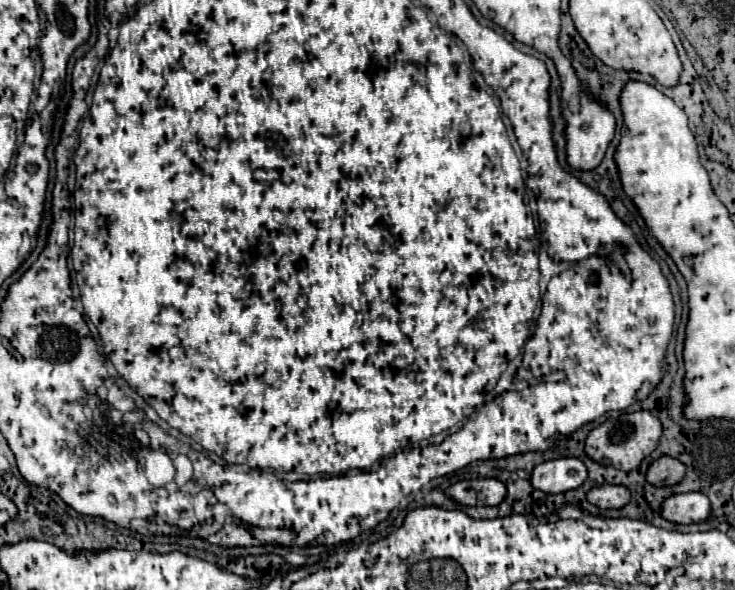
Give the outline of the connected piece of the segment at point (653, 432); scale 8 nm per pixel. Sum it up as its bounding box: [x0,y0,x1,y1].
[584,412,662,470]

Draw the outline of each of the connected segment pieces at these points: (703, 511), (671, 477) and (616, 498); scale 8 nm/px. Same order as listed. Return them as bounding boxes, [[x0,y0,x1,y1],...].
[[662,492,710,524],[646,456,686,486],[586,486,630,508]]

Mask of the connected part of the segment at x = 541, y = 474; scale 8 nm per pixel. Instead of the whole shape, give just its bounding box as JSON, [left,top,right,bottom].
[530,458,586,494]

